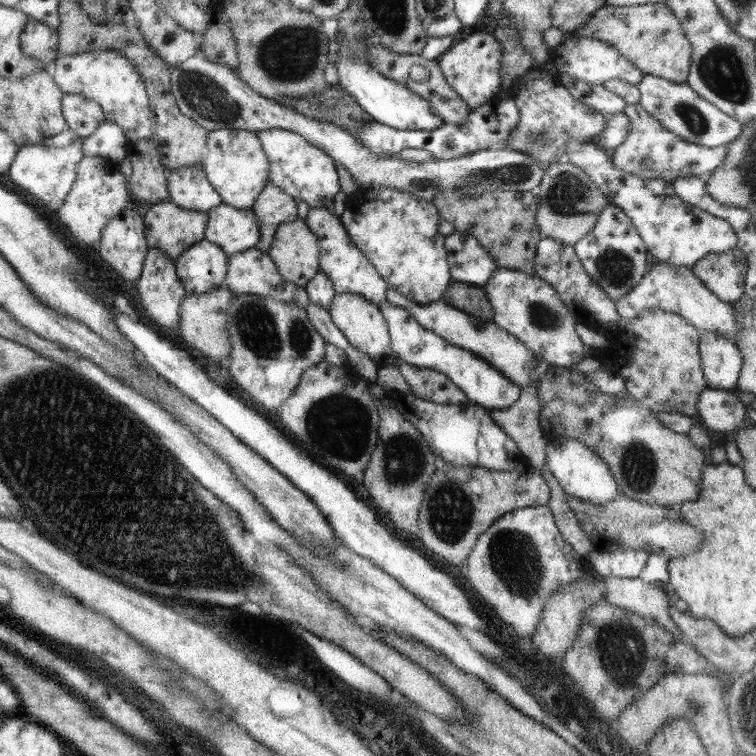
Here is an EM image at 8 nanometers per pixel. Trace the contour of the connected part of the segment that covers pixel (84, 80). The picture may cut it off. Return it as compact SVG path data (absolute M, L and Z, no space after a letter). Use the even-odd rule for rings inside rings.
M93 50L84 54L65 55L54 61L51 73L63 94L79 94L97 102L105 120L115 122L122 129L129 148L141 140L151 140L155 135L156 122L147 86L136 72L135 66L115 50Z

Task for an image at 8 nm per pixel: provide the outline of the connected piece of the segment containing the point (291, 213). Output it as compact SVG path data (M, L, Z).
M271 183L258 194L251 210L257 216L260 228L260 240L256 248L265 253L272 247L277 228L298 218L297 202Z

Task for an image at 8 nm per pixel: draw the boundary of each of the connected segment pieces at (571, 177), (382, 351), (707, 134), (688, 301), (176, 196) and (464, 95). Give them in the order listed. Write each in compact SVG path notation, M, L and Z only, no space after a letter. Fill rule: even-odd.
M558 160L554 161L554 168L544 173L536 194L540 198L536 220L541 237L572 247L592 231L609 202L606 194L584 174L582 168Z
M338 293L330 305L329 314L332 322L344 333L348 342L356 350L367 354L377 364L378 368L385 365L396 366L396 362L400 358L392 348L388 325L379 308L372 305L372 302L368 302L357 294Z
M644 75L636 86L639 89L639 103L646 112L653 116L666 130L678 138L706 148L725 146L732 142L742 130L742 123L711 102L700 98L686 82L670 82L658 76Z
M658 262L637 283L634 290L616 302L620 323L636 319L646 309L662 309L687 320L698 331L719 332L728 340L736 342L739 324L730 303L720 300L690 268L679 268L667 262Z
M200 165L168 171L167 186L170 202L183 210L208 213L223 204Z
M486 32L472 33L438 58L438 66L445 69L448 86L455 90L464 104L473 111L498 93L503 75L501 46L497 38Z

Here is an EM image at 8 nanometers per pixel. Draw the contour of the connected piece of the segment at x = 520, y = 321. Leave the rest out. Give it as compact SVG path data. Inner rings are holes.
M497 269L483 289L491 301L491 320L523 342L551 367L572 367L589 353L574 329L577 320L570 314L556 290L543 278L524 271Z

